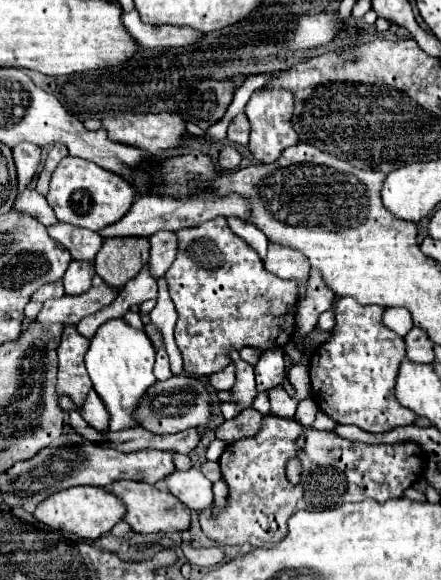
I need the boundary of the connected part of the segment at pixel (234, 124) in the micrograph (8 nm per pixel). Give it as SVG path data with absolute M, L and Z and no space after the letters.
M238 114L236 118L232 118L230 126L228 126L228 140L234 144L248 144L248 134L250 134L250 122L244 114Z

